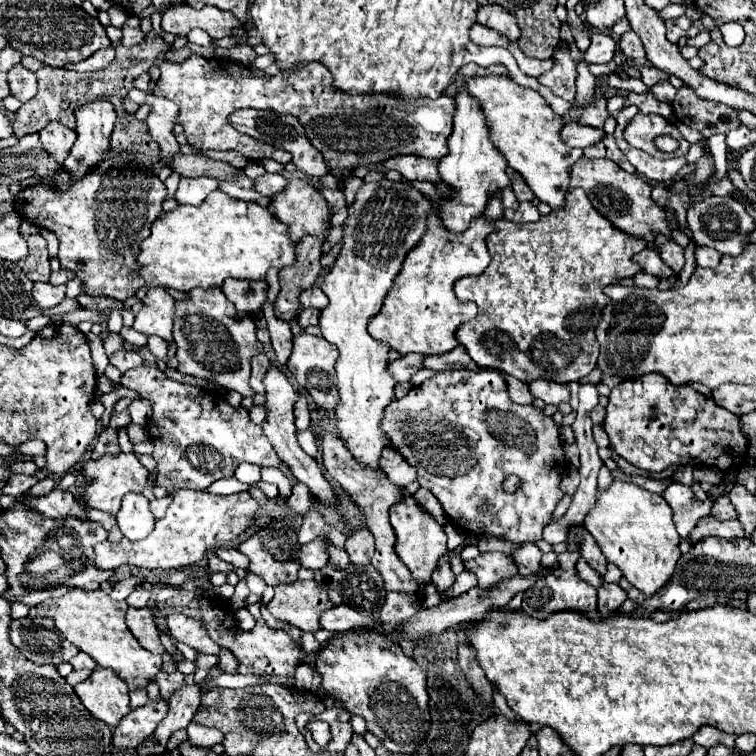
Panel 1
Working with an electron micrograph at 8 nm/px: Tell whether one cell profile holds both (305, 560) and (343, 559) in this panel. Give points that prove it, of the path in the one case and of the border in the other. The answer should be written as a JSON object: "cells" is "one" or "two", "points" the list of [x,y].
{"cells":"two","points":[[328,539],[326,541],[325,548],[325,550],[328,552],[328,563]]}

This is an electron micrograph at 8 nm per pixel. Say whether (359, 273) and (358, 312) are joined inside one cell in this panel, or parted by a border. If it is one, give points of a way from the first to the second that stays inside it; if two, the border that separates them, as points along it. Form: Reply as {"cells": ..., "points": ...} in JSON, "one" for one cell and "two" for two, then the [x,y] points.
{"cells":"one","points":[[357,292]]}

